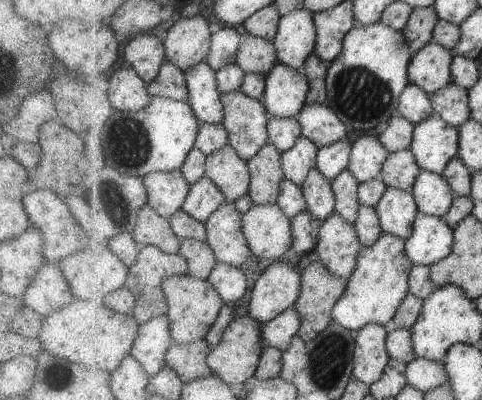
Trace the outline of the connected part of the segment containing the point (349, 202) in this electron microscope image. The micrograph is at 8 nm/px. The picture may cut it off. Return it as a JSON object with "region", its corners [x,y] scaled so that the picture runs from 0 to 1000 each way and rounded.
{"region":[[[722,420],[687,455],[697,500],[697,535],[705,535],[722,558],[737,560],[747,505],[741,490],[747,455]]]}

